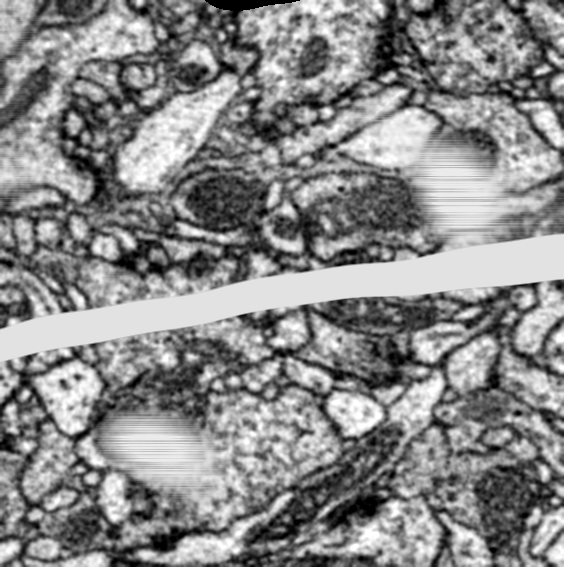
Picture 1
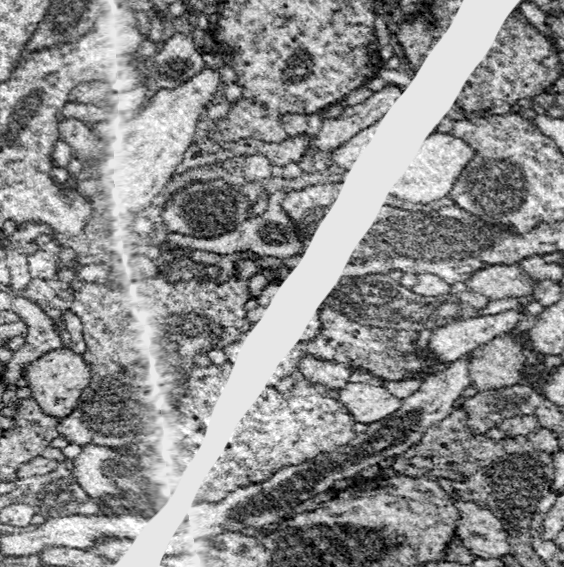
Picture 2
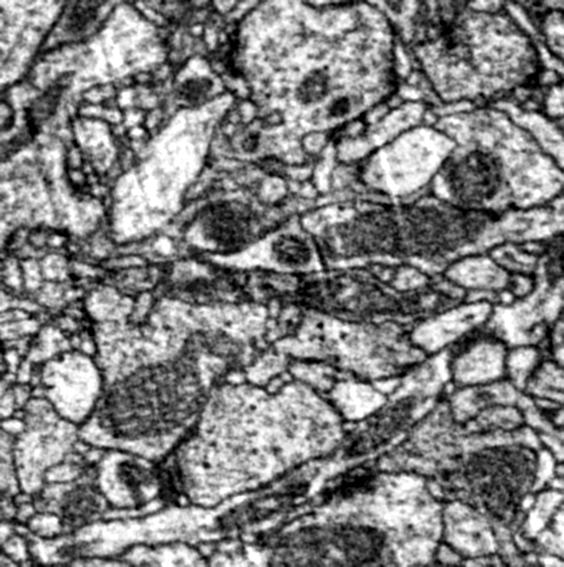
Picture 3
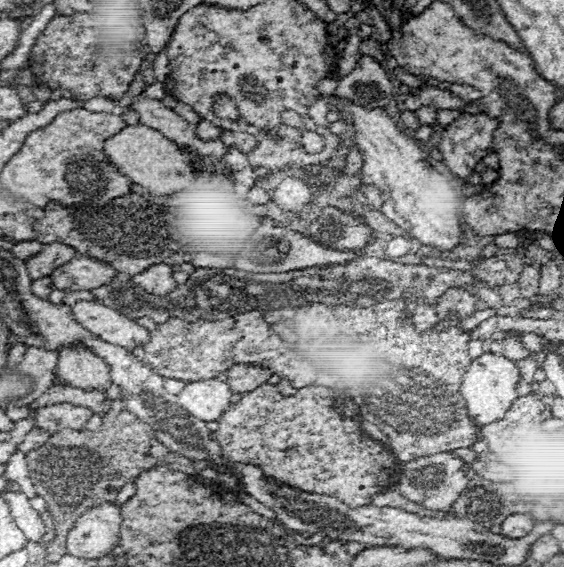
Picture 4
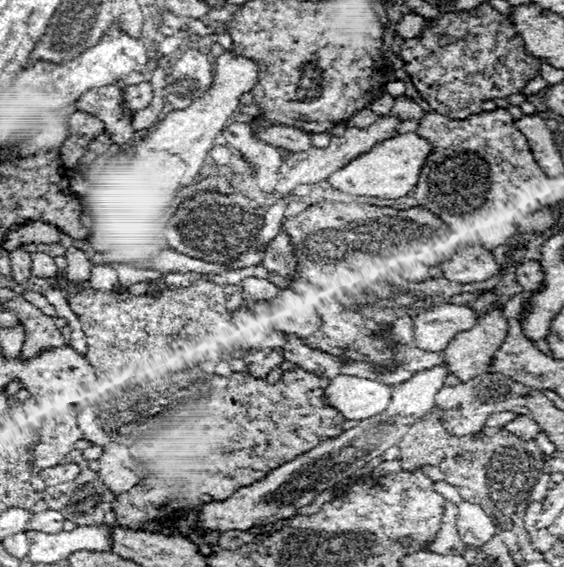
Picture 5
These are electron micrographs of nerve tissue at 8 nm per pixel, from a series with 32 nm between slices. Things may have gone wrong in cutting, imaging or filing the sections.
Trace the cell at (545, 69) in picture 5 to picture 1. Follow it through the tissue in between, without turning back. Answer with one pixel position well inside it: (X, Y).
(560, 63)

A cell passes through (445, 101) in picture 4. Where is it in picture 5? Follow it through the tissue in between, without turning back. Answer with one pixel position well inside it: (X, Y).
(141, 97)

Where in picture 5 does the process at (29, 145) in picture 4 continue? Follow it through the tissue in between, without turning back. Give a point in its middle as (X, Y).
(482, 175)

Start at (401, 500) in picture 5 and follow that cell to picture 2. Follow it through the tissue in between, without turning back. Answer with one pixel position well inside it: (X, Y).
(373, 533)

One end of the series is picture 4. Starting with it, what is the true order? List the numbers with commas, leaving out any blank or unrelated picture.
4, 3, 2, 1, 5

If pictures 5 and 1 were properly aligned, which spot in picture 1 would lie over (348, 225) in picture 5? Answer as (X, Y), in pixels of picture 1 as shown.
(351, 195)

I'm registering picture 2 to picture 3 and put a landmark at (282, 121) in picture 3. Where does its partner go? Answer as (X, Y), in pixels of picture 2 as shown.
(264, 103)

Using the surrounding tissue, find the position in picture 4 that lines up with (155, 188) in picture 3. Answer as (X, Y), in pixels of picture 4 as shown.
(408, 188)

